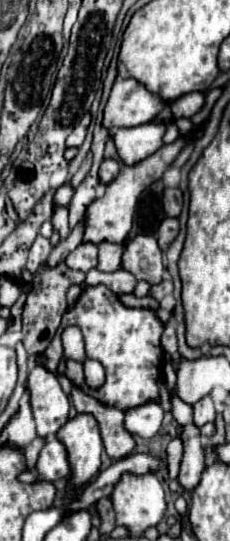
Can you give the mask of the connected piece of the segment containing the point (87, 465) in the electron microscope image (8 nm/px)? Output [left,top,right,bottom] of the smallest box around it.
[57,414,103,486]

